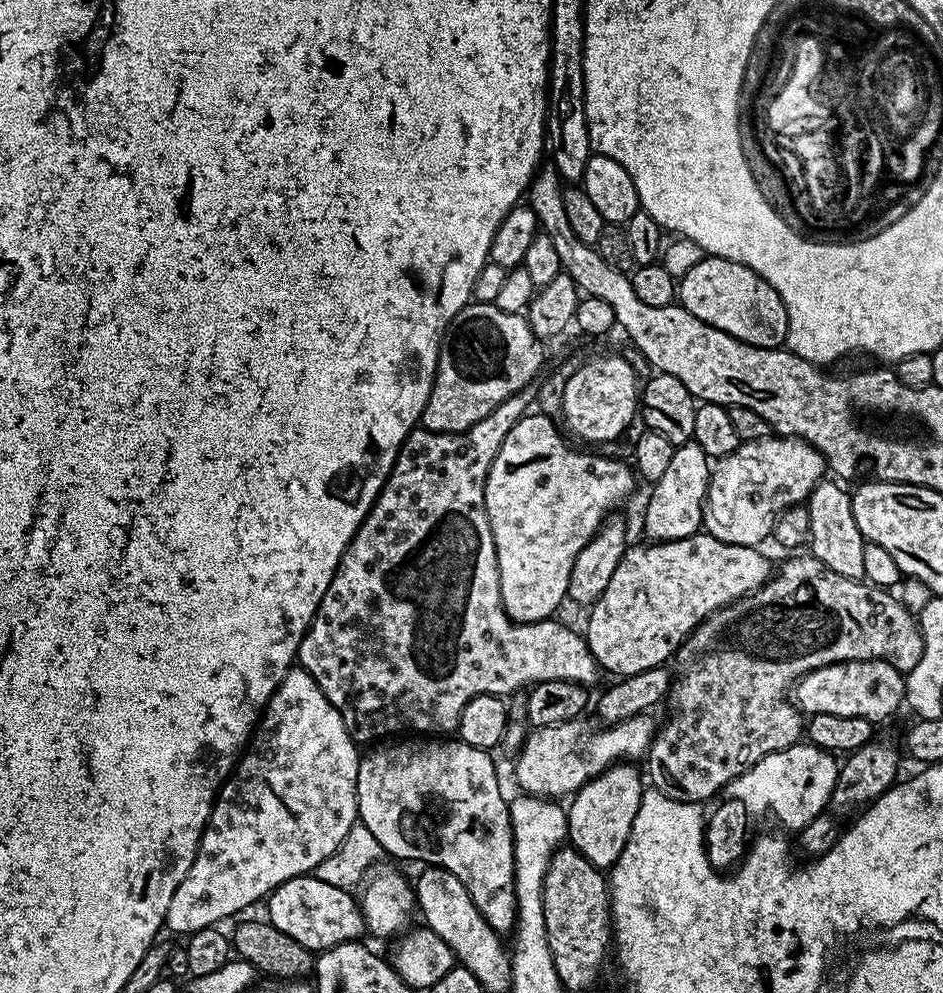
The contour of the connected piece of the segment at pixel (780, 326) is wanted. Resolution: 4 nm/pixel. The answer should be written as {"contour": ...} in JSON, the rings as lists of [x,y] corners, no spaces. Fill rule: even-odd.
{"contour":[[[705,255],[692,270],[678,280],[679,303],[694,318],[730,334],[747,344],[759,348],[779,348],[788,338],[788,308],[782,302],[778,290],[770,286],[770,282],[763,280],[753,268],[727,260],[721,256]]]}

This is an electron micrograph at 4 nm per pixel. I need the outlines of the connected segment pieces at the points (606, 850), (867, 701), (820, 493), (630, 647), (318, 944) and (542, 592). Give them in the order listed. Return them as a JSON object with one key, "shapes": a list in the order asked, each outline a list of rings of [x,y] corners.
{"shapes":[[[[628,762],[613,764],[605,772],[583,784],[579,792],[571,797],[566,811],[568,815],[568,835],[571,847],[584,855],[595,868],[611,869],[618,862],[622,850],[632,833],[634,814],[638,814],[640,798],[645,785],[640,785],[640,776]]],[[[847,660],[846,662],[838,662],[837,664],[831,664],[830,666],[822,666],[818,670],[814,670],[810,674],[806,674],[801,680],[797,680],[794,685],[794,700],[798,705],[801,713],[804,714],[842,714],[846,718],[866,718],[873,722],[879,722],[884,720],[887,716],[895,714],[899,708],[905,703],[904,697],[904,682],[905,677],[894,666],[890,666],[887,660]]],[[[821,480],[806,501],[810,514],[810,552],[818,562],[830,566],[834,574],[842,574],[842,578],[851,580],[864,580],[862,550],[866,541],[858,530],[858,522],[854,522],[852,497],[843,483],[832,480]]],[[[707,534],[687,536],[681,540],[643,543],[625,547],[622,562],[618,562],[618,570],[614,570],[614,578],[610,578],[606,590],[591,605],[589,611],[592,613],[588,616],[588,632],[586,631],[588,648],[597,665],[605,673],[613,672],[613,677],[616,678],[659,668],[671,661],[684,639],[710,613],[761,588],[770,575],[768,560],[760,553],[762,551],[759,547],[727,545]]],[[[315,874],[295,876],[279,884],[267,897],[268,923],[282,930],[282,934],[290,934],[294,942],[302,942],[313,954],[320,954],[327,948],[339,949],[351,940],[359,941],[365,935],[364,915],[360,909],[360,901],[347,888],[330,886],[322,882]]],[[[524,415],[514,430],[506,434],[506,442],[502,442],[502,450],[498,450],[486,478],[486,514],[498,558],[500,605],[517,624],[547,620],[560,603],[565,603],[570,570],[574,570],[574,558],[578,558],[578,550],[582,550],[582,546],[594,538],[600,525],[613,510],[619,509],[616,507],[638,484],[629,465],[628,469],[622,461],[607,460],[604,456],[595,460],[588,452],[568,448],[564,441],[565,433],[556,429],[550,417],[532,415]]]]}

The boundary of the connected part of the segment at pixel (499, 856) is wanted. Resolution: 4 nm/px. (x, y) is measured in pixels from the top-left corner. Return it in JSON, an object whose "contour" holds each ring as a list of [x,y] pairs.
{"contour":[[[404,738],[401,744],[388,744],[392,742],[384,742],[376,748],[373,752],[364,752],[360,758],[360,765],[358,766],[358,778],[356,779],[356,810],[358,813],[359,823],[366,826],[366,830],[370,830],[370,834],[374,834],[374,838],[378,838],[378,842],[383,846],[385,853],[390,857],[397,856],[400,860],[425,860],[423,863],[428,866],[439,866],[450,870],[450,874],[454,874],[454,878],[458,878],[458,882],[462,882],[462,886],[466,886],[466,890],[470,894],[470,898],[474,902],[474,906],[478,906],[478,910],[482,914],[482,918],[486,918],[486,922],[490,922],[490,926],[501,934],[508,934],[516,927],[516,898],[515,898],[515,846],[512,841],[511,818],[508,813],[509,801],[500,793],[500,780],[496,777],[496,764],[491,760],[489,753],[482,748],[475,748],[469,744],[465,744],[459,738]]]}

